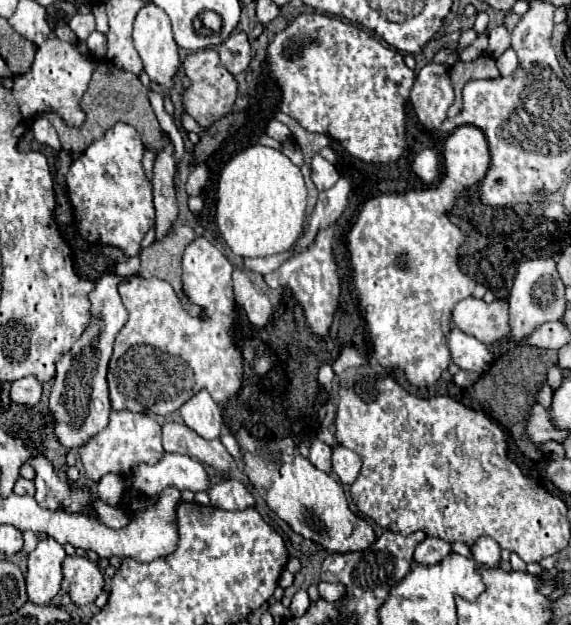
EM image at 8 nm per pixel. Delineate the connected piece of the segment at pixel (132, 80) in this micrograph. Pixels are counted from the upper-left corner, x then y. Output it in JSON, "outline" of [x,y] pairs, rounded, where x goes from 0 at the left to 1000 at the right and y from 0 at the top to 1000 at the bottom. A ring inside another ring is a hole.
{"outline":[[[172,98],[172,110],[165,110],[165,123],[158,126],[158,136],[154,136],[151,149],[144,152],[140,174],[151,181],[151,190],[147,190],[147,197],[140,203],[119,200],[98,178],[67,181],[63,187],[81,187],[98,203],[98,210],[105,216],[105,226],[109,226],[109,238],[126,242],[133,248],[144,245],[165,222],[172,222],[189,203],[196,203],[207,194],[231,200],[242,210],[252,235],[266,238],[270,248],[277,248],[291,235],[291,229],[294,229],[294,219],[280,206],[277,190],[273,190],[273,184],[266,178],[256,139],[245,133],[242,123],[235,123],[235,117],[221,117],[221,114],[207,110],[196,101]]]}

